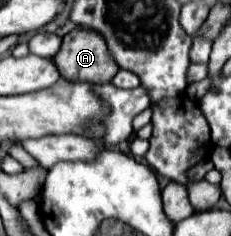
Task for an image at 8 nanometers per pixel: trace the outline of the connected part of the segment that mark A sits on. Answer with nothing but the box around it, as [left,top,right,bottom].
[55,26,119,84]

